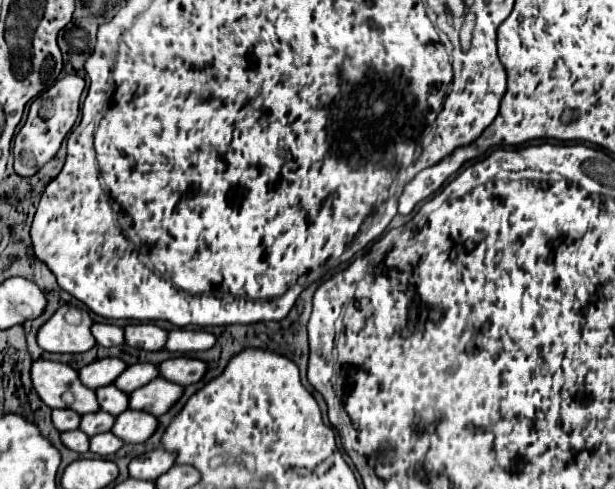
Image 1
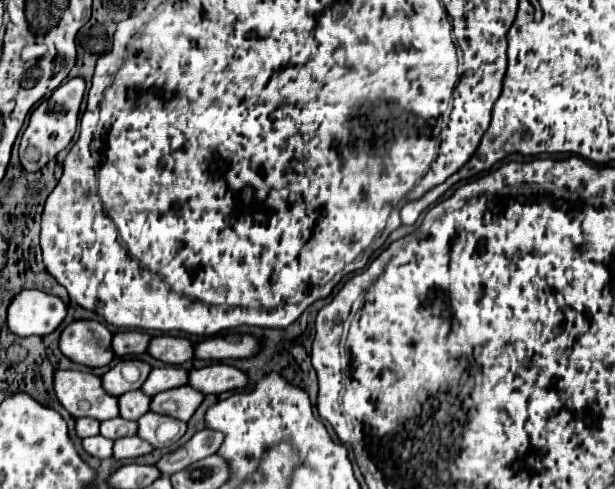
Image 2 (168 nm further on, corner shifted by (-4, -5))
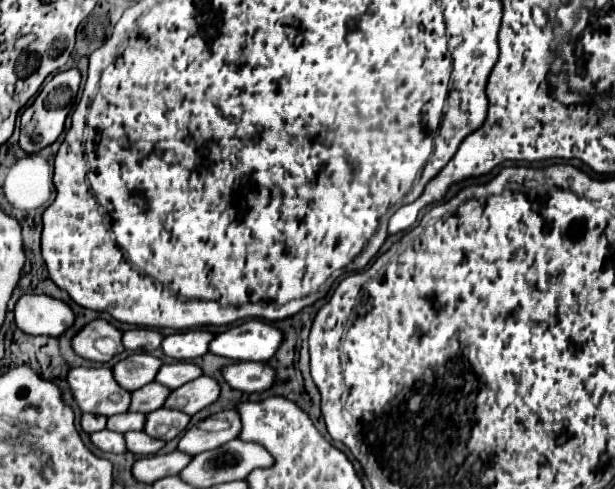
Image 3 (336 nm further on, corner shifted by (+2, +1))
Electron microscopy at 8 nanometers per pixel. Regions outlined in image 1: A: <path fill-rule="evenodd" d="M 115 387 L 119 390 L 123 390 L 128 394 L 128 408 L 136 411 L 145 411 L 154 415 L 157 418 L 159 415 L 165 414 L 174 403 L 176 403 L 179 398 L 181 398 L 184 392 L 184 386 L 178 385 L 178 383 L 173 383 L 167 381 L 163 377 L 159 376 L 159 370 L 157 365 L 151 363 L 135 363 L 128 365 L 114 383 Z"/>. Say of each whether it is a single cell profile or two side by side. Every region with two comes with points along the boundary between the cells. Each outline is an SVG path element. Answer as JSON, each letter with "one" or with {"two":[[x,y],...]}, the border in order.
{"A":{"two":[[158,376],[155,376],[128,394]]}}

